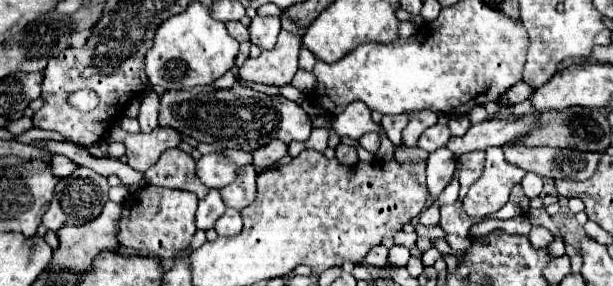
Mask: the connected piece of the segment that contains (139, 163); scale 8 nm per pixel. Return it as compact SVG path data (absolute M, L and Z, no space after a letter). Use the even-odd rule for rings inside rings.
M157 126L153 132L139 132L139 134L122 132L118 130L119 136L114 136L115 129L110 130L107 134L107 141L109 143L119 142L125 144L127 148L127 164L133 168L133 170L139 170L139 172L145 172L149 166L153 166L161 152L165 152L167 148L175 148L179 146L181 142L181 134L173 128L163 128L163 126Z

